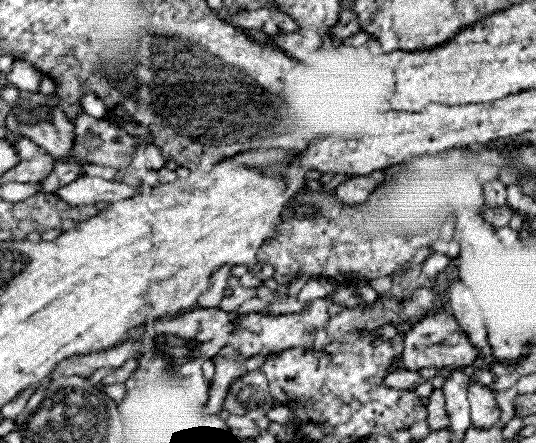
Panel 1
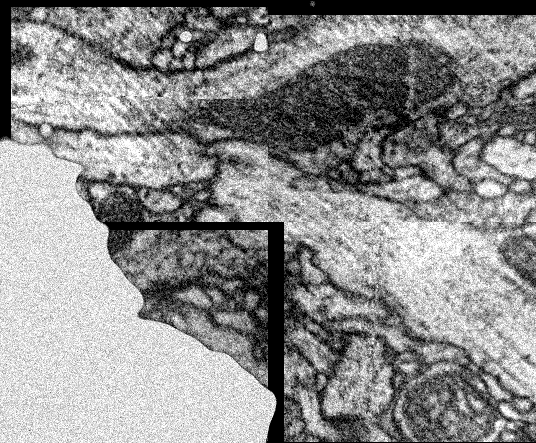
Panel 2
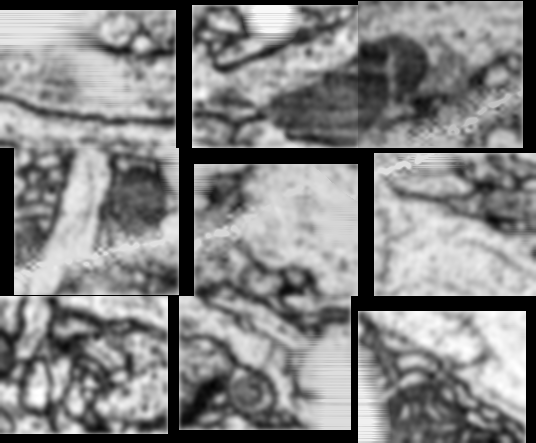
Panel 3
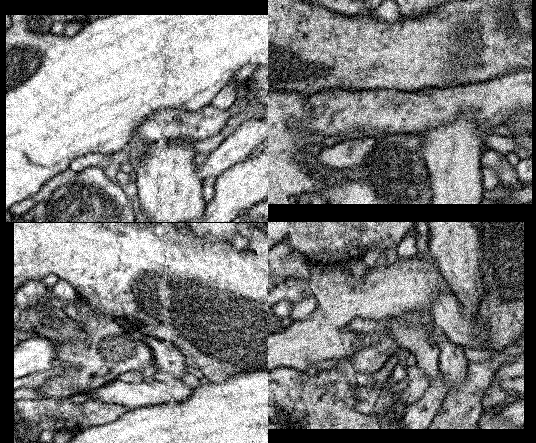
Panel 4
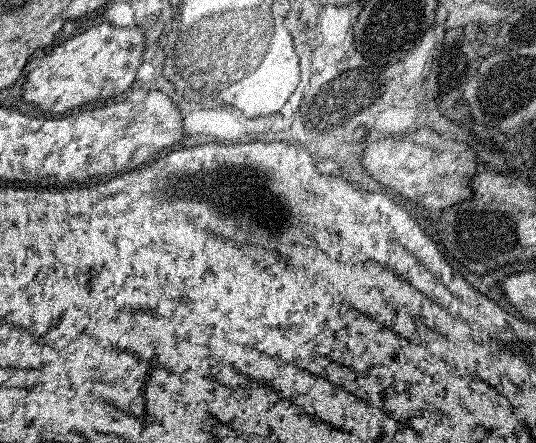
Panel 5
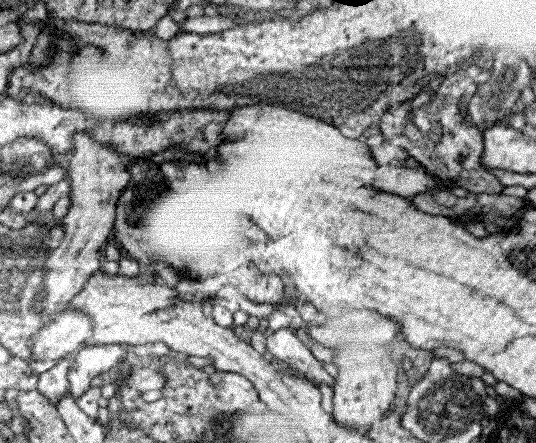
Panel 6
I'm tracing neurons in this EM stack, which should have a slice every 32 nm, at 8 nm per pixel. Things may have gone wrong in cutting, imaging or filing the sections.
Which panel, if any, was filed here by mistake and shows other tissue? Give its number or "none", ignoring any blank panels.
5

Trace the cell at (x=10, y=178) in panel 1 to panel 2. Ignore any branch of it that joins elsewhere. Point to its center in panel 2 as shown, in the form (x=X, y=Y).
(x=466, y=161)

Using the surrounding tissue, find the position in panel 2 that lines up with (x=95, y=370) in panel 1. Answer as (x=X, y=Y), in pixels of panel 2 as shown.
(x=423, y=357)

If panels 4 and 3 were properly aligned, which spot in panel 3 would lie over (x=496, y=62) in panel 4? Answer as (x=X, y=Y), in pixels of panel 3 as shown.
(x=28, y=90)

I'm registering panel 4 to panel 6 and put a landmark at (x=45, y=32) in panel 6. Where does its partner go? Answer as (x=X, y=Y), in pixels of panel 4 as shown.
(x=505, y=7)

